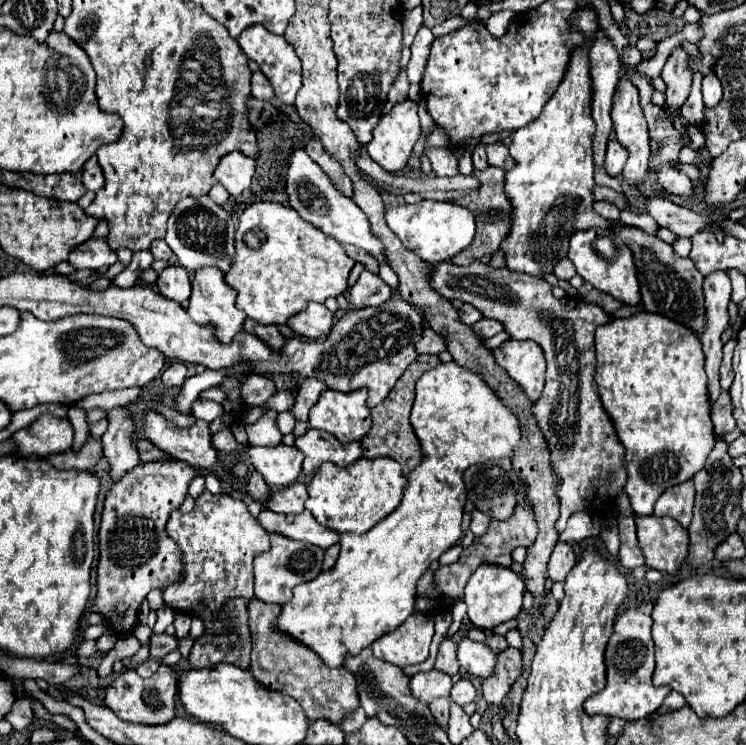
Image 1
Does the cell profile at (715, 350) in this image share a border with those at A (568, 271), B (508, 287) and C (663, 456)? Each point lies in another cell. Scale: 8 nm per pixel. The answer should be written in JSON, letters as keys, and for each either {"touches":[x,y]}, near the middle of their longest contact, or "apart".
{"A":"apart","B":"apart","C":{"touches":[705,372]}}

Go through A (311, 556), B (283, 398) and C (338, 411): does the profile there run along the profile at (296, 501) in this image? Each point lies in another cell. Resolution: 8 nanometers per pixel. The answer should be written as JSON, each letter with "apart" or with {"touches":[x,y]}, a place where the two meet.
{"A":"apart","B":"apart","C":"apart"}

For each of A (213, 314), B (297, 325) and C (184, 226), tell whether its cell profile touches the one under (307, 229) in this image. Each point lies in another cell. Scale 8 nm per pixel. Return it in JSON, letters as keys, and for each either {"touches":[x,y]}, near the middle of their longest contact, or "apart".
{"A":{"touches":[235,298]},"B":{"touches":[304,309]},"C":{"touches":[234,248]}}

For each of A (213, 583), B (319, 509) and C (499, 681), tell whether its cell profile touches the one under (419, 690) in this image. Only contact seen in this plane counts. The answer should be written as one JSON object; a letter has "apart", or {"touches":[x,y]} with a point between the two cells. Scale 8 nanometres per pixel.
{"A":"apart","B":"apart","C":"apart"}

